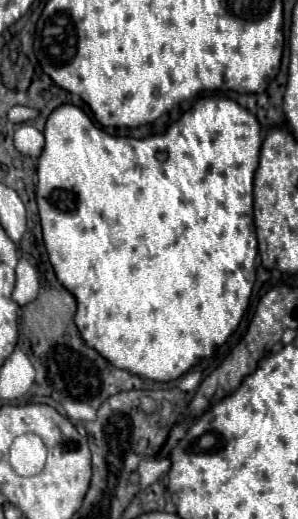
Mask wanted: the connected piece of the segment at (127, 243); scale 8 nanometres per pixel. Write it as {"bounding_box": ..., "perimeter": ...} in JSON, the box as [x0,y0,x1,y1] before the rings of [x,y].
{"bounding_box":[37,97,261,381],"perimeter":[[[201,97],[189,111],[173,123],[165,135],[147,139],[111,137],[101,131],[87,113],[75,105],[57,107],[45,125],[45,147],[37,159],[37,205],[43,227],[43,241],[49,261],[55,269],[59,283],[77,299],[75,325],[89,347],[103,355],[117,369],[127,369],[133,375],[153,381],[173,381],[185,375],[191,367],[209,359],[231,333],[237,329],[253,291],[256,279],[257,237],[253,227],[253,175],[261,151],[261,127],[253,113],[243,109],[231,99]]]}

